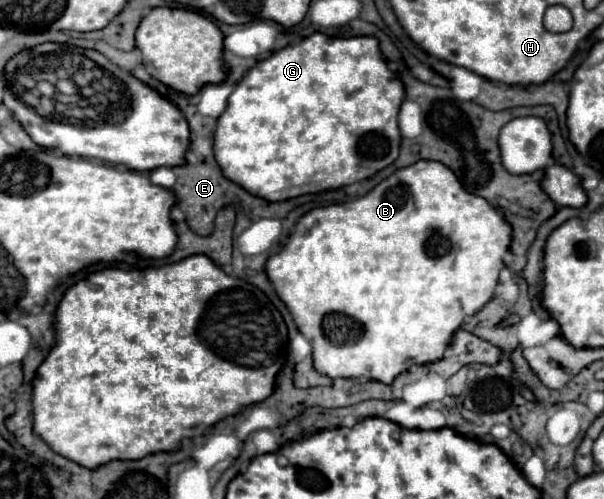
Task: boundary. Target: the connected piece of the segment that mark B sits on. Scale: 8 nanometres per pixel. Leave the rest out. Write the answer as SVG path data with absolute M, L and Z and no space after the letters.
M419 160L407 168L401 168L395 174L391 174L387 180L377 184L367 196L361 196L353 202L335 204L335 206L327 206L327 208L315 208L315 210L307 212L297 222L287 244L267 260L265 272L267 272L269 280L273 282L279 298L287 304L301 334L311 342L313 362L315 362L315 370L319 374L325 374L331 378L361 378L363 376L367 380L391 384L401 372L409 370L411 366L425 366L425 364L441 360L445 348L449 346L449 340L461 328L465 318L477 314L493 298L495 288L499 284L499 272L505 268L503 256L509 252L511 238L513 238L511 224L485 198L469 194L461 186L461 182L457 180L457 176L451 168L447 168L445 164L435 162L435 160Z

